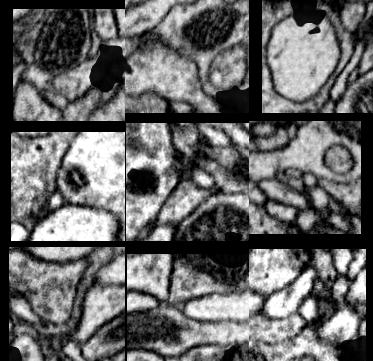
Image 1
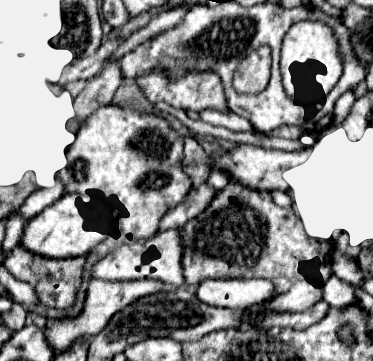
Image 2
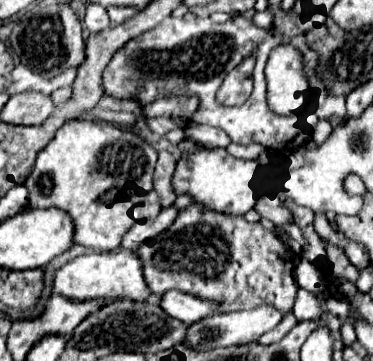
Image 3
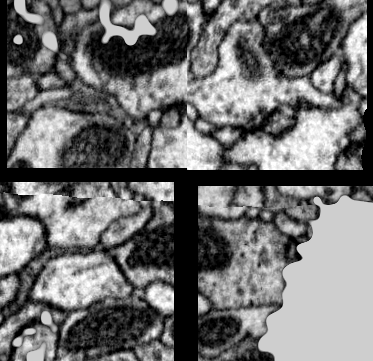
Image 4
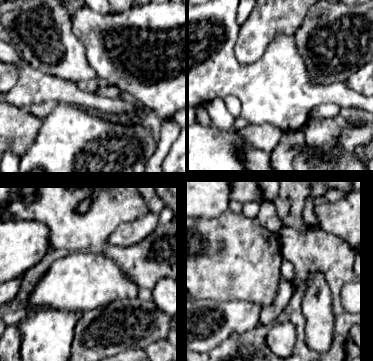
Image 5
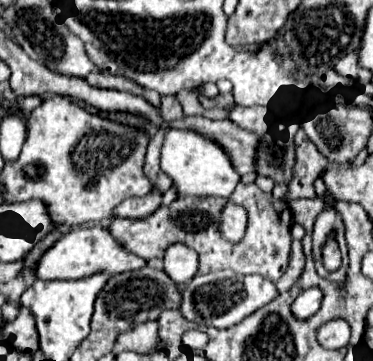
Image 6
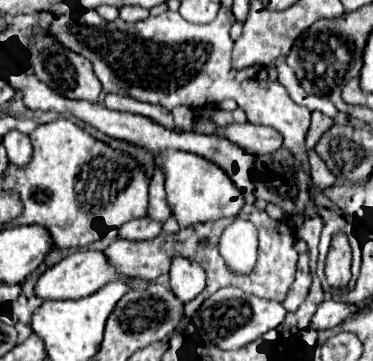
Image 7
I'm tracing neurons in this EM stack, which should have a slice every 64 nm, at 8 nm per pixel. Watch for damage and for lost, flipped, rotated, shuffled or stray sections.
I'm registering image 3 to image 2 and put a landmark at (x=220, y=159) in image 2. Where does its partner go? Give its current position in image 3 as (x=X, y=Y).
(x=195, y=174)

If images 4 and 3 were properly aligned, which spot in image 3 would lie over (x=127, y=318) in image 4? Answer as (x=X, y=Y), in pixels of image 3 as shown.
(x=139, y=322)

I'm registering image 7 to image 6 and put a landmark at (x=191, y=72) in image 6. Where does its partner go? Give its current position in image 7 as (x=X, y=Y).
(x=200, y=92)

